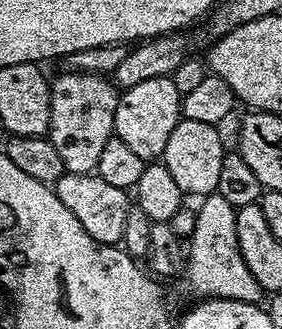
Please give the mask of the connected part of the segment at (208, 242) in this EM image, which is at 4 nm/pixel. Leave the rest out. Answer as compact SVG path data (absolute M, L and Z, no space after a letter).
M210 193L200 202L201 210L193 221L193 238L187 241L187 264L183 277L201 299L211 297L229 297L233 301L257 299L263 290L255 283L255 275L247 271L247 263L243 263L243 255L239 251L239 239L235 235L235 219L237 210L223 195Z

